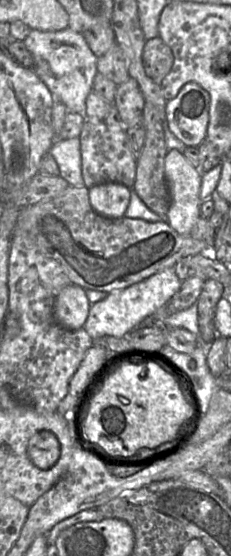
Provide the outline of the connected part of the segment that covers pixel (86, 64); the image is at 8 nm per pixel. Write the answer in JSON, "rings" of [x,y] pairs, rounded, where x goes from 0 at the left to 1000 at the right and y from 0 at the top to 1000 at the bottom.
{"rings":[[[290,49],[255,56],[134,52],[100,72],[143,101],[143,128],[195,149],[234,182],[260,182],[294,201],[342,203],[372,196],[372,176],[398,162],[420,131],[420,103],[355,59]]]}

